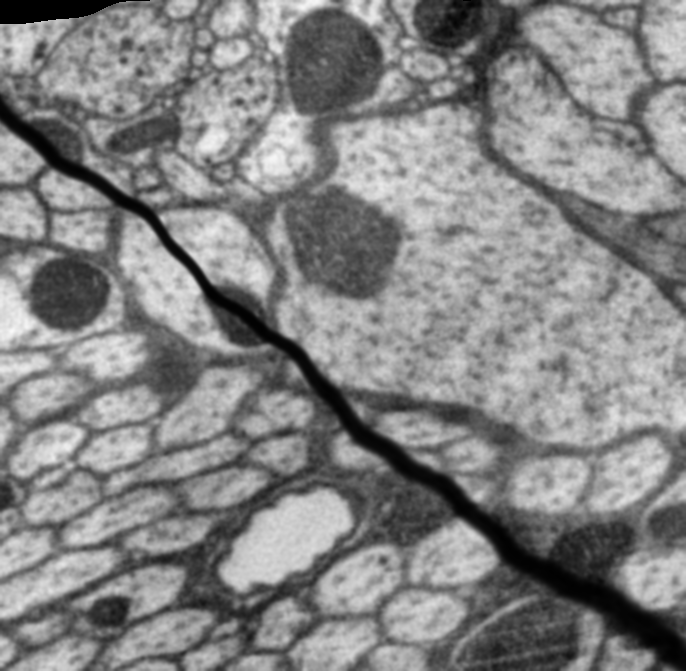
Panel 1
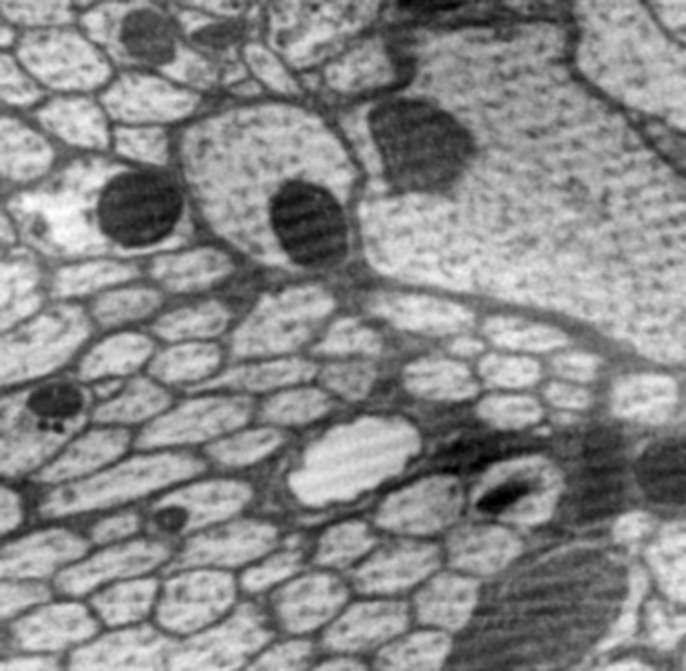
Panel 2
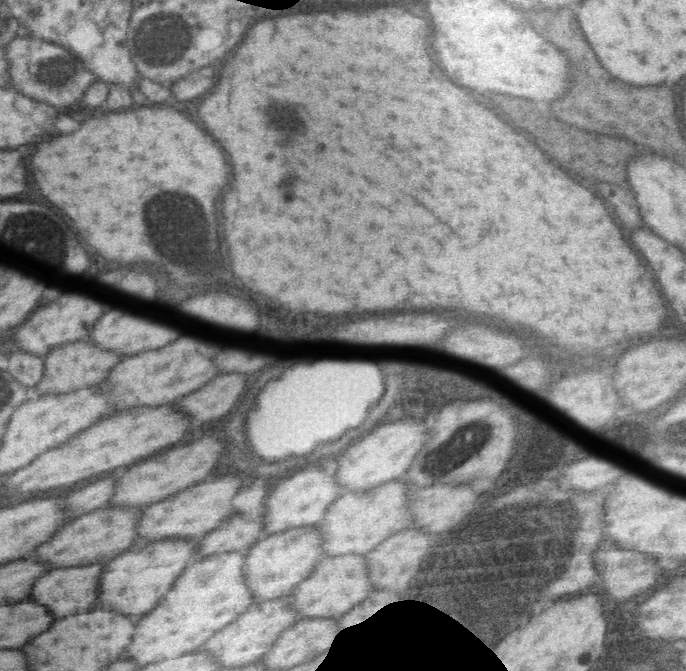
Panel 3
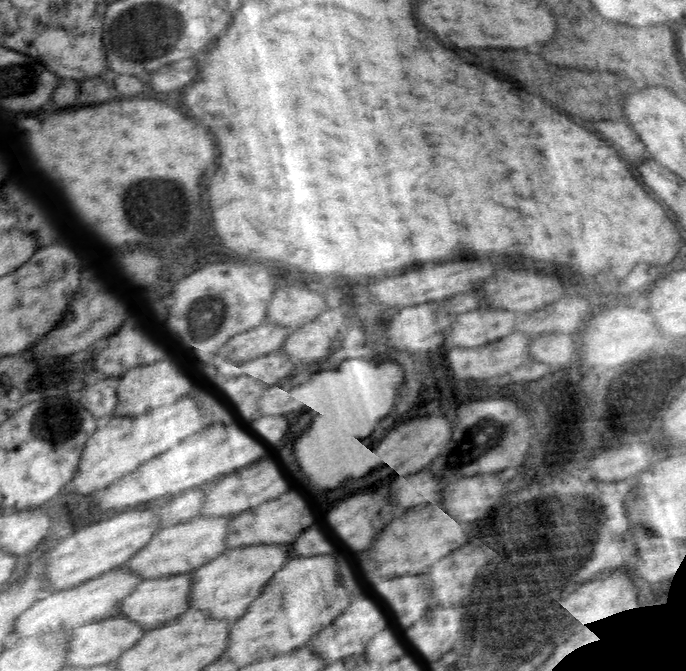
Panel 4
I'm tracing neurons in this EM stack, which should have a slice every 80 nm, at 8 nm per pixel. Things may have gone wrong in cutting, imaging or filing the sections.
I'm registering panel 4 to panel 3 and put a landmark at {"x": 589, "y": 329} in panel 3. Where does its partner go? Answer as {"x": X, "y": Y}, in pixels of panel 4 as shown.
{"x": 610, "y": 268}

